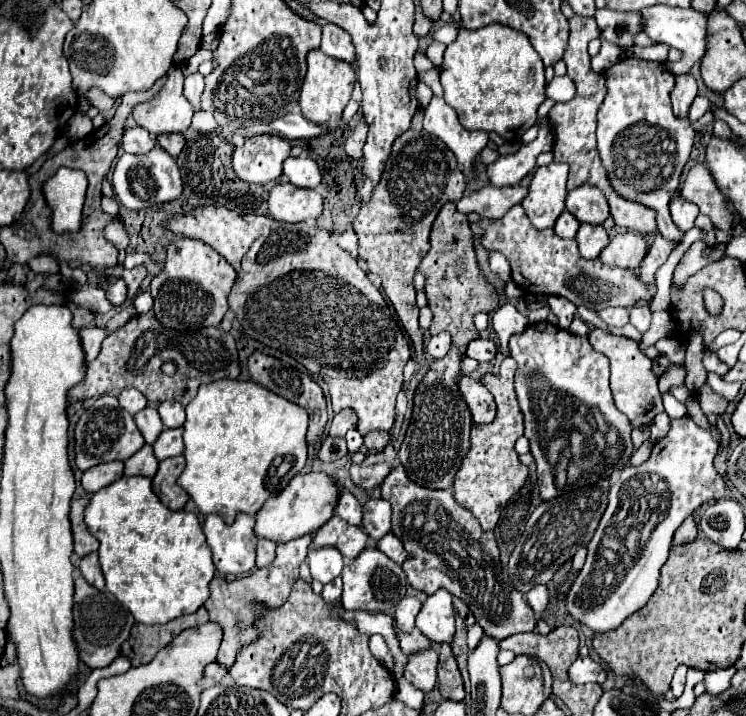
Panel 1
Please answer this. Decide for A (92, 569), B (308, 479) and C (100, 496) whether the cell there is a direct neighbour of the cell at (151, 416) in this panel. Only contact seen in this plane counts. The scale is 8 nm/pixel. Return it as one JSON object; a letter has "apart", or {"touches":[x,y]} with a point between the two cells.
{"A":"apart","B":"apart","C":"apart"}

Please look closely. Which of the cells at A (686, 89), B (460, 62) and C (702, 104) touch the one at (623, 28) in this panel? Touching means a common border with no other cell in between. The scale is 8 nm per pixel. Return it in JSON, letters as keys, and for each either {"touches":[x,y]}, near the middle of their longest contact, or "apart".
{"A":"apart","B":"apart","C":"apart"}

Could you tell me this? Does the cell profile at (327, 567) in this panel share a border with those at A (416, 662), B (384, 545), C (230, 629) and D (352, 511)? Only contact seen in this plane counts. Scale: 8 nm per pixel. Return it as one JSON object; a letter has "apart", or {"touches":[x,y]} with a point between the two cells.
{"A":"apart","B":"apart","C":{"touches":[307,552]},"D":"apart"}

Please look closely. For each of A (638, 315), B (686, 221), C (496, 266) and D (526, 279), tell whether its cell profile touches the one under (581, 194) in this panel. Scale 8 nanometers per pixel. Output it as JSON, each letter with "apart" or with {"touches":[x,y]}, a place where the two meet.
{"A":"apart","B":"apart","C":"apart","D":"apart"}

